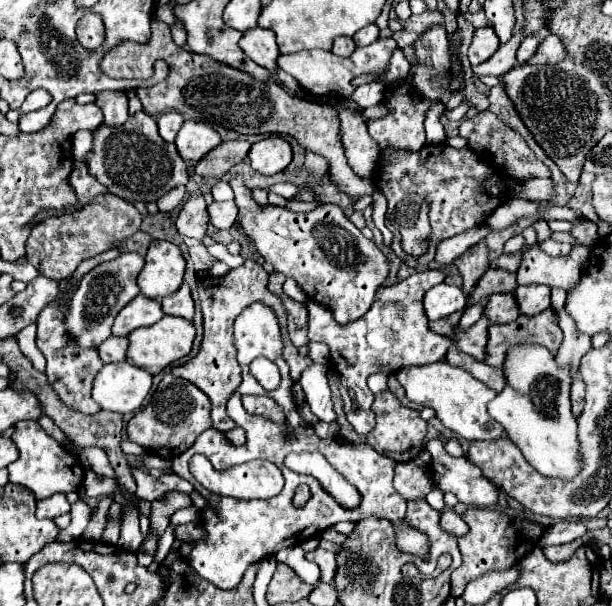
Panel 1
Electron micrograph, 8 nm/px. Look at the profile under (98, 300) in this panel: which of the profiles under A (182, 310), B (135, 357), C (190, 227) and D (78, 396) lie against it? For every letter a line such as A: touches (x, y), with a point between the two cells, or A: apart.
A: apart
B: apart
C: apart
D: touches (66, 331)

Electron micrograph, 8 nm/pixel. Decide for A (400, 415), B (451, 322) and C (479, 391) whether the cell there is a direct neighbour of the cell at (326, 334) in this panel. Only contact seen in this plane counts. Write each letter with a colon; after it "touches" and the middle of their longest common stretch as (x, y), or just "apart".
A: touches (346, 414)
B: touches (438, 332)
C: touches (419, 365)

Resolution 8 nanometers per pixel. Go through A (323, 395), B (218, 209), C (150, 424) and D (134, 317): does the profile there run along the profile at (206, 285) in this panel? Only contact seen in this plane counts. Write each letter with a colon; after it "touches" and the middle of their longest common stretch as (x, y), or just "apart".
A: touches (304, 370)
B: apart
C: touches (200, 390)
D: apart

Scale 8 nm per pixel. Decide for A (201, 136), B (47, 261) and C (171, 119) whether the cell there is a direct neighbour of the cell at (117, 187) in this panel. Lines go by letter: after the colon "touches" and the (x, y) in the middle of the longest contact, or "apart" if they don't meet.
A: touches (180, 155)
B: touches (120, 197)
C: touches (160, 135)

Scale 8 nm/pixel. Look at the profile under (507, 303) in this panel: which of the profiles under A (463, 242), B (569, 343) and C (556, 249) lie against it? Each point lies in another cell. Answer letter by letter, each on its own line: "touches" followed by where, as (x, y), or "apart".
A: apart
B: apart
C: apart

